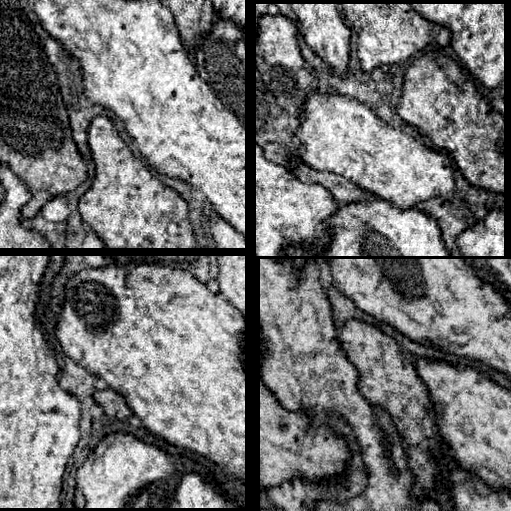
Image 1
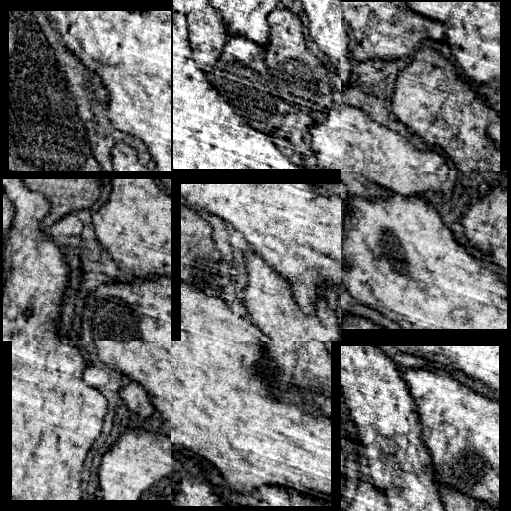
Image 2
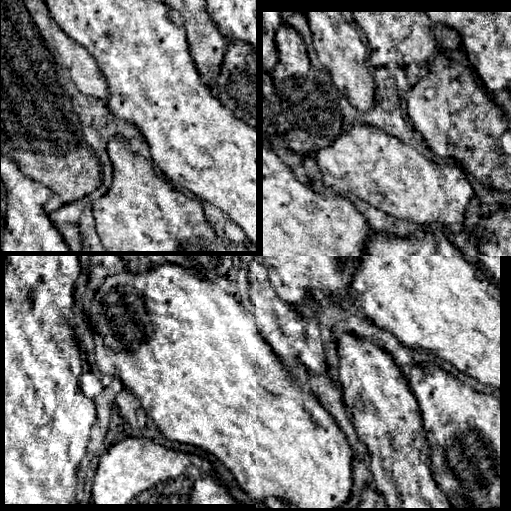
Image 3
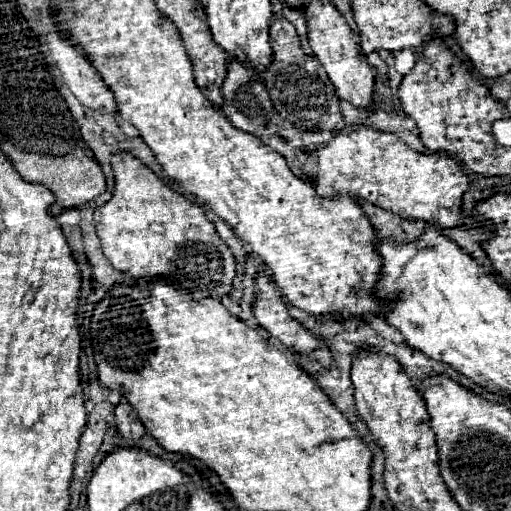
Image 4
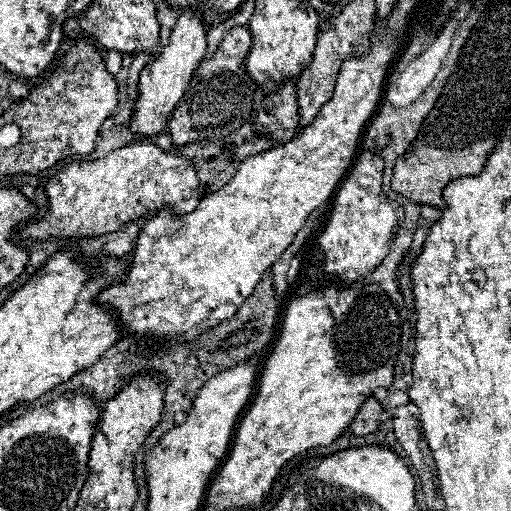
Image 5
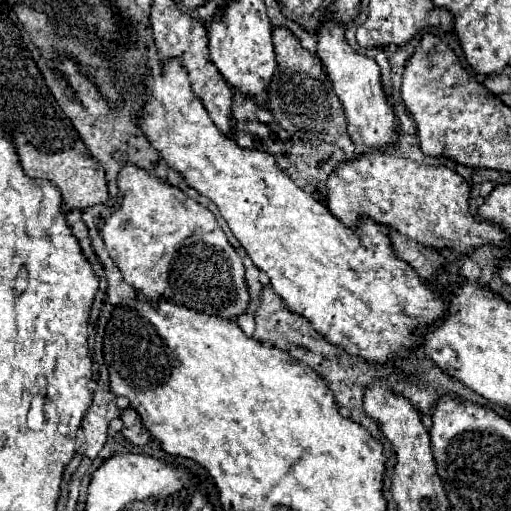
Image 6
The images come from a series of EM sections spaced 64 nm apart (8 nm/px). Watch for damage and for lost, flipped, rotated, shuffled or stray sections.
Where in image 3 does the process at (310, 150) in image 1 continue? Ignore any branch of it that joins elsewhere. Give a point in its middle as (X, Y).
(377, 169)

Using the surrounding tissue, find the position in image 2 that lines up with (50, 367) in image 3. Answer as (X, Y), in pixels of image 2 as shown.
(56, 364)

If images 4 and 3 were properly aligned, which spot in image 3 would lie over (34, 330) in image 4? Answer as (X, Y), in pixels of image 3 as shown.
(39, 322)

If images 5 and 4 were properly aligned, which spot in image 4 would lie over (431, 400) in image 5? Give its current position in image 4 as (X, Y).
(69, 405)

